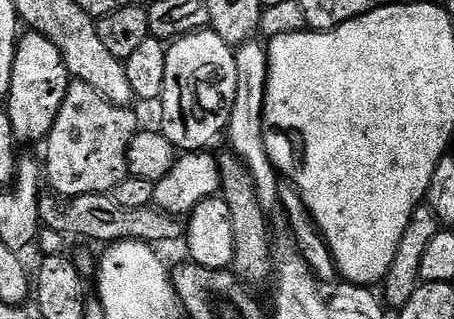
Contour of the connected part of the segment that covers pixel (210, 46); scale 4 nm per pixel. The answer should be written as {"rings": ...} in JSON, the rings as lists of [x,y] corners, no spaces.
{"rings":[[[211,27],[199,29],[185,37],[178,37],[168,45],[166,55],[166,83],[164,84],[164,125],[162,132],[170,143],[174,143],[180,151],[204,151],[228,128],[228,120],[234,107],[234,99],[238,91],[238,67],[233,46],[227,45]]]}

